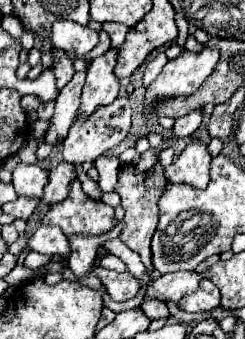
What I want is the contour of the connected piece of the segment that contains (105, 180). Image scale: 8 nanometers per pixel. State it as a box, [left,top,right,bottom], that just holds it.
[94,155,120,193]

